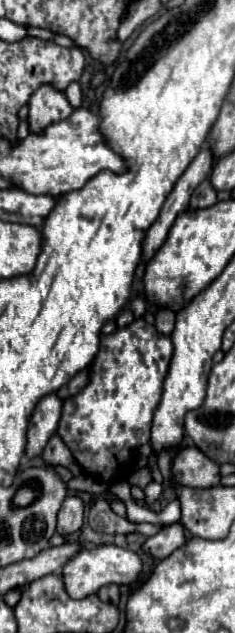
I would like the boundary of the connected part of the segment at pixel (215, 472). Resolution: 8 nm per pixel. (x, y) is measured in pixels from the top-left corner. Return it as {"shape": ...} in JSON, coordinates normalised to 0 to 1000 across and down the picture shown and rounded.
{"shape":[[[770,708],[753,711],[728,746],[753,765],[804,771],[898,771],[932,765],[932,736],[872,724],[872,717],[838,708]]]}

